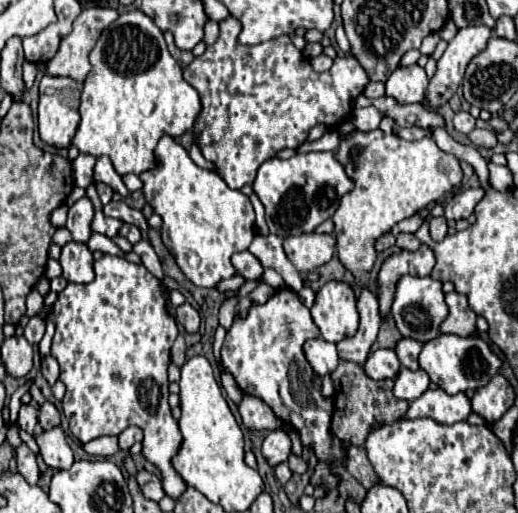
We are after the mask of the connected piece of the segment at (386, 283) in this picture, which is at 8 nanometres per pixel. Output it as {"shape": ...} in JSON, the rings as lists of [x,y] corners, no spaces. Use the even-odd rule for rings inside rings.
{"shape":[[[421,244],[417,252],[395,252],[391,254],[377,274],[377,302],[379,302],[379,314],[381,318],[387,318],[391,314],[391,304],[395,298],[395,284],[401,276],[429,276],[435,266],[435,254],[427,244]]]}

